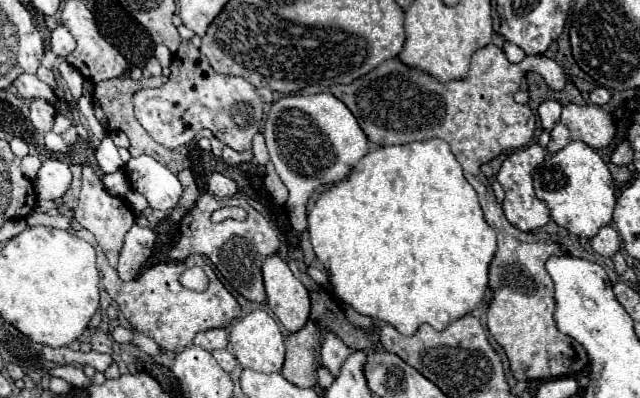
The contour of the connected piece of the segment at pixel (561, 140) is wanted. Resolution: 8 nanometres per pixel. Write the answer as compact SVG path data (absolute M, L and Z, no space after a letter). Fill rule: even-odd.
M563 106L561 120L551 130L551 142L547 150L551 154L559 152L565 144L581 140L587 146L599 150L611 144L615 136L615 120L611 112L605 112L601 106Z

